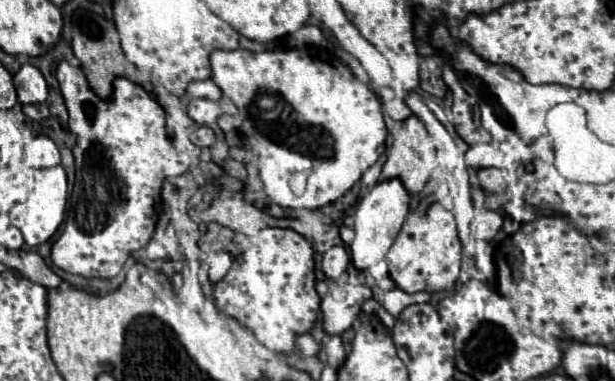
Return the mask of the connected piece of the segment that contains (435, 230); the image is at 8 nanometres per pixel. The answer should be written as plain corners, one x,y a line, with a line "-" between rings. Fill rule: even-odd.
432,203
426,213
412,211
406,217
392,249
388,251
386,263
392,281
406,293
418,293
418,291
436,293
454,289
460,275
462,243
458,237
456,219
452,211
442,207
440,203

